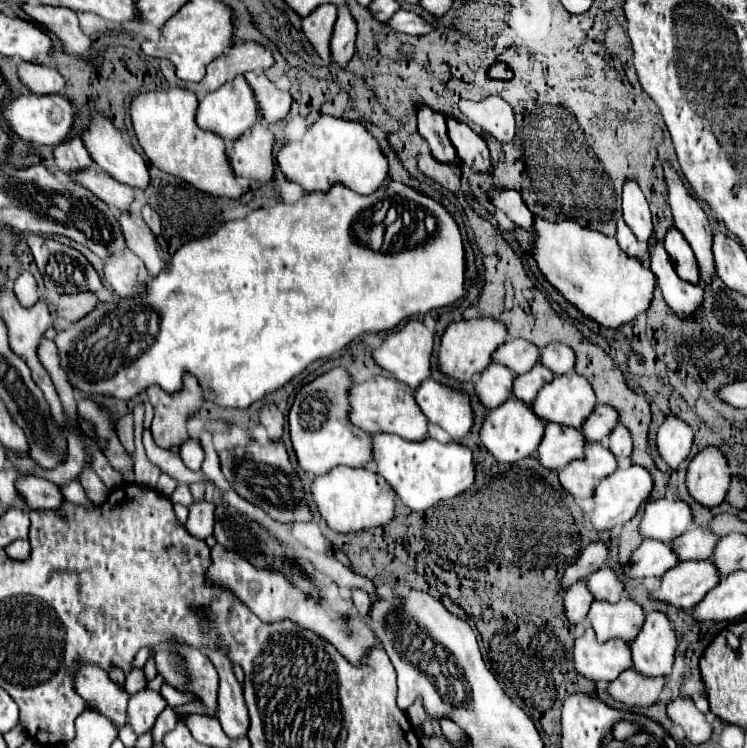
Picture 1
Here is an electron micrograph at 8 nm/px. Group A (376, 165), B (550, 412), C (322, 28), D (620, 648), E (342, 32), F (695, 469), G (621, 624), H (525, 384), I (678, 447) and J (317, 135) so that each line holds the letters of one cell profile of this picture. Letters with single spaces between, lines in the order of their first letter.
A J
B
C
D
E
F
G
H
I

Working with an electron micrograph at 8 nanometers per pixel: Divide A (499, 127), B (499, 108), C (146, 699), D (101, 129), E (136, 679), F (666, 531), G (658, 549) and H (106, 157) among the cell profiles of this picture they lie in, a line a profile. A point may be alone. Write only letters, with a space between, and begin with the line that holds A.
A B
C
D H
E
F
G

